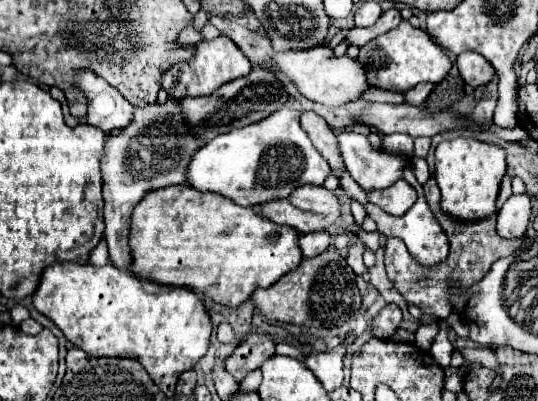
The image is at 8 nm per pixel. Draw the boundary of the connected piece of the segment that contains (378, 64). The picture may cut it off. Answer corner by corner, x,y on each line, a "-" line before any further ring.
402,20
398,28
386,32
386,34
380,34
374,40
370,40
368,44
364,44
360,48
358,60
368,70
370,82
374,86
378,86
382,90
392,90
392,92
406,92
420,82
438,84
452,68
452,62
446,56
444,48
434,44
434,40
430,40
428,32
424,32
422,28
414,28
406,20

